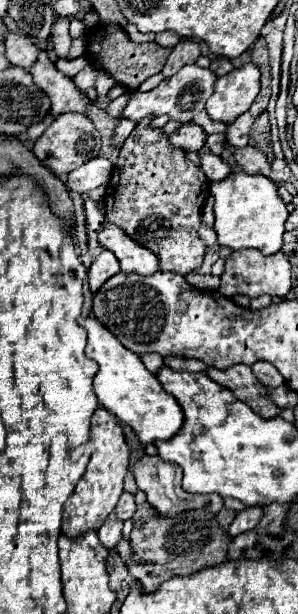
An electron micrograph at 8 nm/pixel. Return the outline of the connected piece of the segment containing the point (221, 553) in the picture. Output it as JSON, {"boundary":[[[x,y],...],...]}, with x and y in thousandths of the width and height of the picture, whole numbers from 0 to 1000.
{"boundary":[[[477,798],[456,801],[456,837],[443,840],[450,863],[436,870],[443,909],[423,915],[430,932],[456,941],[490,964],[517,964],[550,945],[604,935],[651,935],[678,925],[725,922],[758,912],[772,873],[738,860],[725,837],[698,831],[644,831],[584,844],[544,844],[490,814]]]}

